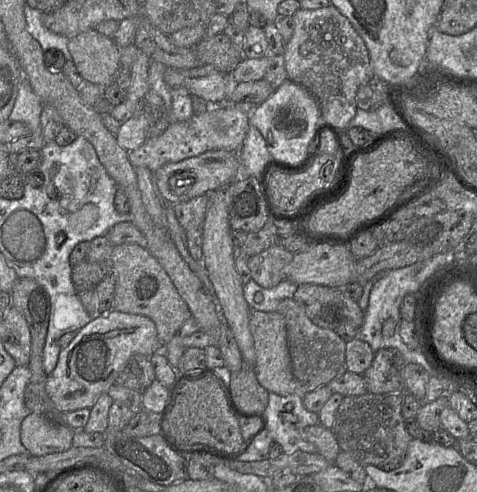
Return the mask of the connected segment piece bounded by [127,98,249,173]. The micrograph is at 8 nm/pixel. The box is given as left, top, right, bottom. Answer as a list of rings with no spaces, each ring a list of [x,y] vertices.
[[[193,98],[195,114],[185,122],[171,124],[161,135],[148,138],[137,150],[128,152],[128,159],[134,168],[146,167],[155,173],[167,163],[176,163],[199,156],[207,151],[224,149],[239,153],[242,149],[249,119],[246,112],[234,107],[218,107]]]

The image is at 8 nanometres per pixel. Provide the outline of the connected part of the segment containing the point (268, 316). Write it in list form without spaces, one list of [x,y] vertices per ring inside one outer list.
[[[249,307],[249,327],[254,341],[256,361],[254,373],[258,382],[269,392],[288,396],[296,392],[291,370],[284,318],[278,312],[261,312]]]

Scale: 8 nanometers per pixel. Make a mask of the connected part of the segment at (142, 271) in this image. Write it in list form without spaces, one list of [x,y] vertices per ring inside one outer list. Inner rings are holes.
[[[137,244],[114,246],[108,269],[115,278],[112,309],[150,318],[156,325],[157,337],[163,346],[172,339],[183,323],[192,317],[168,274],[146,248]]]

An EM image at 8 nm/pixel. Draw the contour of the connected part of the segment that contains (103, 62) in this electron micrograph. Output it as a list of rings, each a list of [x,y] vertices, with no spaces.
[[[89,30],[69,39],[68,48],[84,80],[102,88],[114,82],[120,63],[119,47],[112,39]]]

